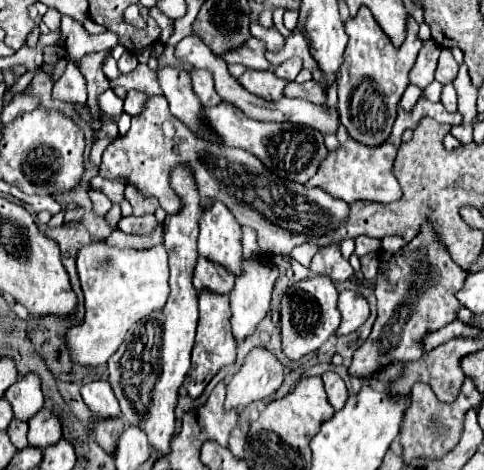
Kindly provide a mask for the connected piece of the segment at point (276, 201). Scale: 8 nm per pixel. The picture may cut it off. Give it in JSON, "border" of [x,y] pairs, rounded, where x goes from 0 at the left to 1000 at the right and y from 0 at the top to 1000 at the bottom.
{"border":[[[339,202],[310,206],[302,232],[273,249],[269,279],[219,313],[202,372],[227,385],[252,381],[260,394],[277,394],[298,419],[322,419],[343,453],[364,453],[372,445],[372,428],[347,394],[347,368],[360,347],[372,343],[388,343],[401,360],[417,440],[434,436],[442,423],[455,423],[496,479],[512,479],[533,496],[537,534],[579,543],[599,560],[612,598],[628,594],[636,572],[599,547],[603,530],[645,513],[645,504],[653,513],[653,504],[682,496],[719,470],[715,428],[678,415],[669,402],[636,402],[624,389],[579,381],[558,368],[529,334],[500,317],[446,309],[405,291],[372,253],[351,240],[347,211]]]}

